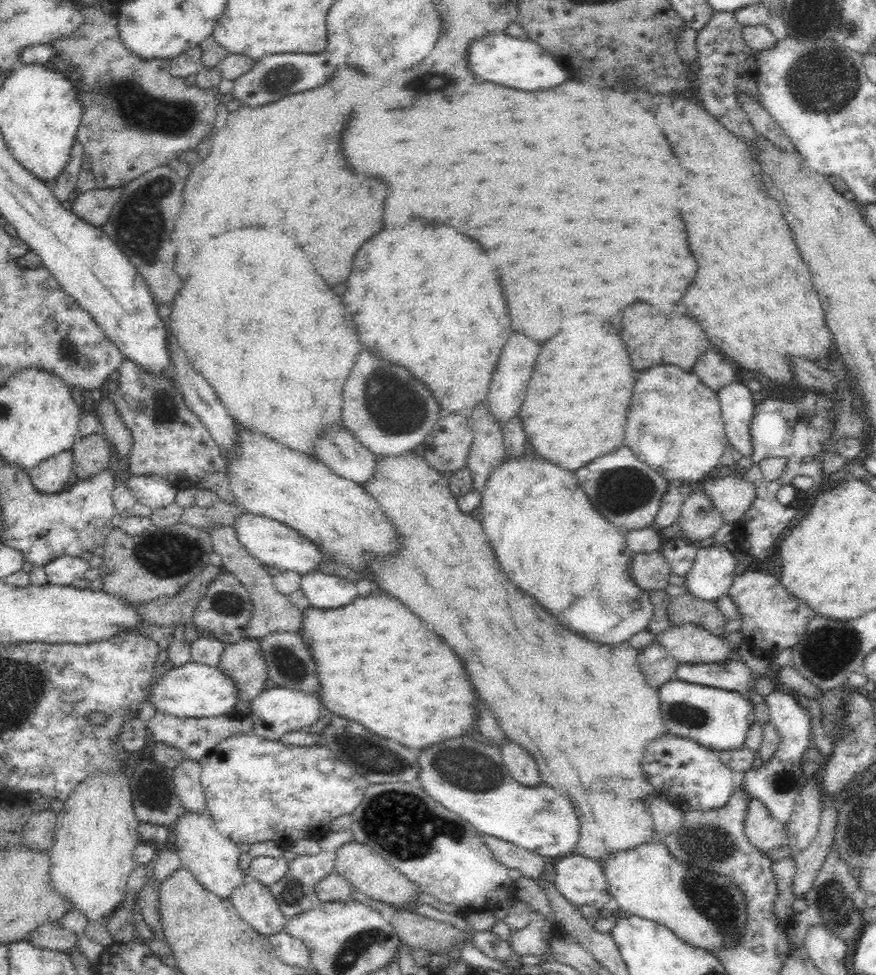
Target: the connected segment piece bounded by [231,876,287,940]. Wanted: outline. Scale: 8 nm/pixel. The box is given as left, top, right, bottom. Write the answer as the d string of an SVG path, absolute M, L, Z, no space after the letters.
M249 878L231 894L231 901L242 920L246 921L263 938L286 931L287 918L282 914L274 895L267 886Z

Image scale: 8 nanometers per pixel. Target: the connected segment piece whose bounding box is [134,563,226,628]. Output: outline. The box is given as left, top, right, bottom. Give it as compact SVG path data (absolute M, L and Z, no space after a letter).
M208 563L199 572L194 580L174 596L168 596L146 603L134 605L138 617L142 617L142 622L159 626L175 626L183 623L188 627L194 627L192 612L196 602L205 594L212 576L226 571L223 566L214 566Z

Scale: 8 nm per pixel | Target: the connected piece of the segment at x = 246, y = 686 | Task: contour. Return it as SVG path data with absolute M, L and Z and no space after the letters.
M240 639L226 644L217 667L236 685L238 698L232 708L235 715L245 714L251 700L264 690L264 682L269 678L258 649L258 639Z

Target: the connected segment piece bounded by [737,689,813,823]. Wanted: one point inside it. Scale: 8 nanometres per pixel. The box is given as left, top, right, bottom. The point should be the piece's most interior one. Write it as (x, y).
(777, 783)

